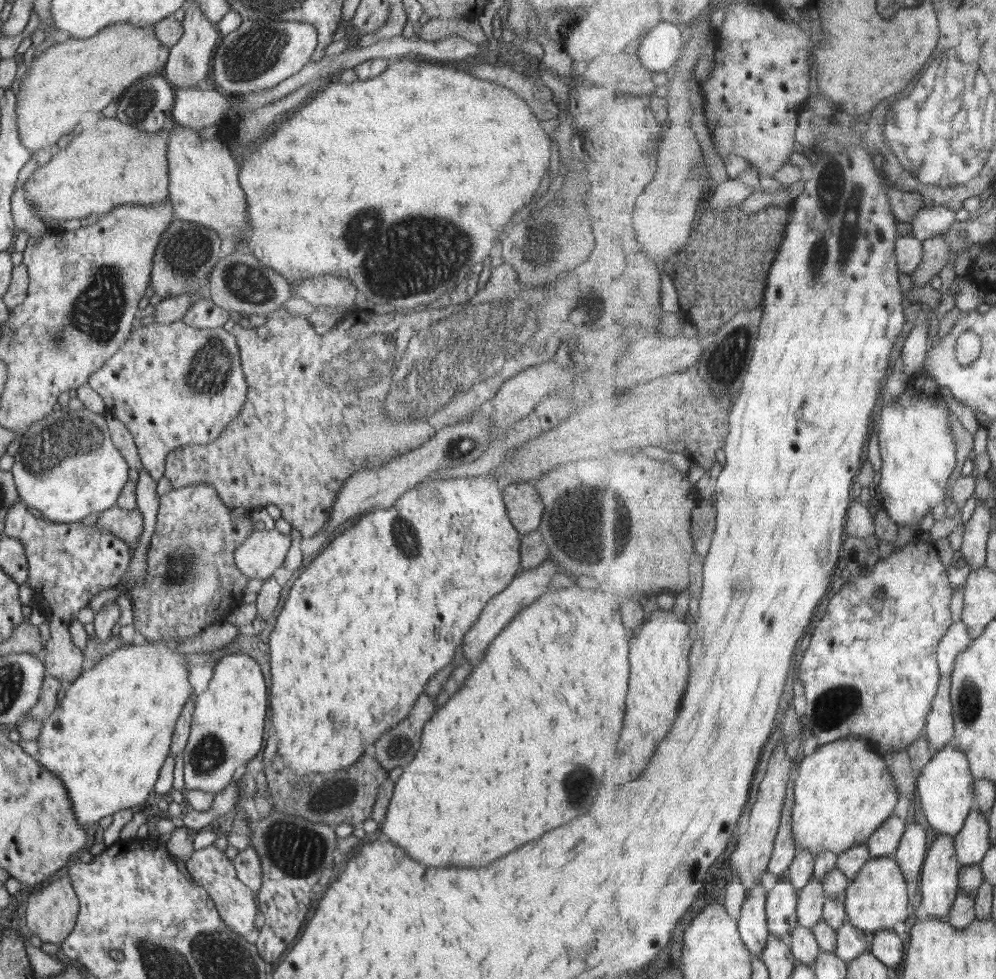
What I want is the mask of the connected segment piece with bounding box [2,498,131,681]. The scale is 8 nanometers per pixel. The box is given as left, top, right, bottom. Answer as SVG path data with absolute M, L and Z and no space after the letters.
M18 498L14 506L10 506L5 519L3 535L17 539L23 545L28 564L27 584L34 592L34 604L42 608L46 622L50 626L50 638L44 646L44 667L50 676L56 680L73 681L82 672L84 652L71 639L69 624L77 620L76 612L89 606L90 600L100 591L120 586L121 578L129 570L131 562L129 543L121 540L108 530L98 526L85 526L80 523L54 523L42 521L27 510L26 502Z

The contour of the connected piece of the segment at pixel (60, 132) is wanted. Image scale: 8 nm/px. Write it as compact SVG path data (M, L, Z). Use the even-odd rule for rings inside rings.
M118 22L106 26L94 36L84 39L74 39L72 36L62 42L50 46L42 54L27 57L27 72L20 80L20 90L16 95L16 125L18 138L22 146L26 146L31 152L37 152L41 148L56 147L58 139L68 132L72 132L80 122L84 112L100 112L112 101L118 101L120 96L141 77L152 73L160 73L164 70L168 61L169 48L160 44L154 38L154 26L134 26L130 22Z

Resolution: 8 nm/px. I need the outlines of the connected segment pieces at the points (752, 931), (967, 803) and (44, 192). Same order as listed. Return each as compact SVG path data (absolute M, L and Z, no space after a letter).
M764 884L750 889L749 897L744 903L744 912L739 925L746 943L754 954L763 956L770 944L771 926L769 923L769 893Z
M955 744L936 751L935 757L919 777L919 795L926 817L937 835L948 833L957 837L966 828L974 809L979 808L977 778L969 754Z
M102 118L94 130L74 135L66 149L59 149L44 165L39 165L23 184L26 202L34 216L61 222L90 215L109 213L122 205L162 204L168 193L168 137L170 129L144 132L119 122Z

